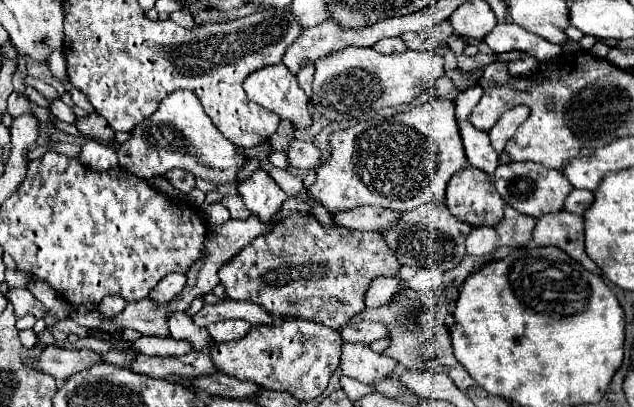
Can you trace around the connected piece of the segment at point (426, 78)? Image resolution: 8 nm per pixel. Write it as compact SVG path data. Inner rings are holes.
M345 48L315 62L313 108L329 120L355 120L365 112L385 106L409 104L445 74L443 58L435 52L407 50L403 54L379 54L373 48Z

